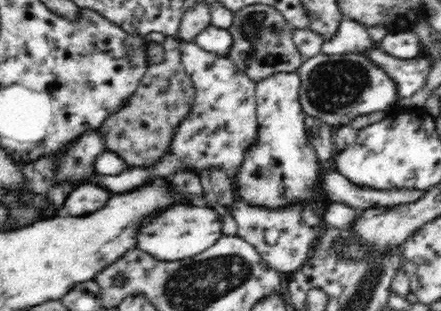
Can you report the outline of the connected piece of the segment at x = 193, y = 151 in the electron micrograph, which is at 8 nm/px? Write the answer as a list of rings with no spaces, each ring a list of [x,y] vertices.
[[[181,41],[181,64],[189,75],[190,81],[196,91],[196,96],[188,113],[187,119],[176,129],[172,137],[170,152],[158,163],[150,168],[130,167],[127,171],[116,176],[95,173],[91,177],[69,181],[55,185],[47,195],[51,209],[61,209],[67,195],[79,184],[95,184],[109,190],[112,194],[125,193],[145,181],[155,178],[167,178],[178,171],[209,169],[217,167],[234,172],[244,160],[245,154],[257,139],[257,98],[256,83],[243,71],[240,71],[229,57],[217,56],[199,48],[195,42]]]

